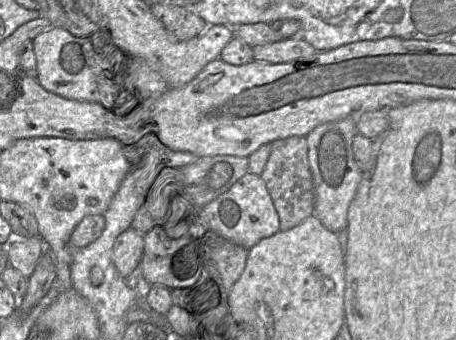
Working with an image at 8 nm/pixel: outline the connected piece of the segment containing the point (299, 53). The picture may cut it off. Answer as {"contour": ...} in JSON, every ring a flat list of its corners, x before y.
{"contour":[[301,29,291,38,252,48,254,60,270,63,286,63,310,57,317,52,311,44,301,38]]}

